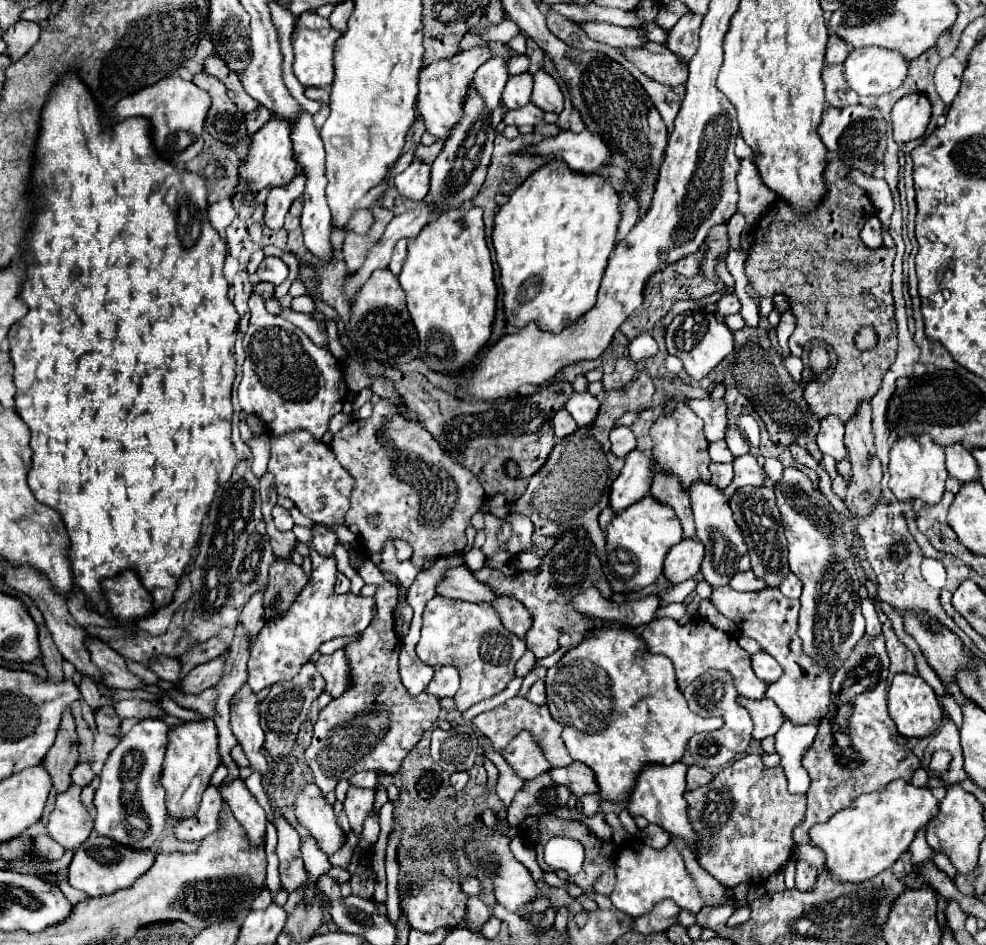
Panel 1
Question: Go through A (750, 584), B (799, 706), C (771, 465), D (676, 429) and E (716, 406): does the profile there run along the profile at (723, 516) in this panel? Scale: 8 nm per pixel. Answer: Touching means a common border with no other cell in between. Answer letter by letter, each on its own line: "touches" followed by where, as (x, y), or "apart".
A: touches (731, 577)
B: touches (720, 585)
C: apart
D: touches (698, 480)
E: apart

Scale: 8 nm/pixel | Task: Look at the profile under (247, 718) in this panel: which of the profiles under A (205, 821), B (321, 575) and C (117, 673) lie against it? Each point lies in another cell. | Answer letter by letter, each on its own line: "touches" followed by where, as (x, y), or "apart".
A: apart
B: touches (250, 688)
C: apart

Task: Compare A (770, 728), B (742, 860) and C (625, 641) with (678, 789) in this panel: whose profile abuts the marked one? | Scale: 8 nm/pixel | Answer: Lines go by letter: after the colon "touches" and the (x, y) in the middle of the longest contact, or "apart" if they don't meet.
A: apart
B: touches (688, 818)
C: touches (643, 767)

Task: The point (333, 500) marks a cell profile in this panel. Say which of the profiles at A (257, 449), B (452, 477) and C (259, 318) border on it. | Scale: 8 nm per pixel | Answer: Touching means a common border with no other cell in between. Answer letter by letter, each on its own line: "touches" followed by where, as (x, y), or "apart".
A: touches (270, 453)
B: touches (349, 475)
C: touches (297, 430)

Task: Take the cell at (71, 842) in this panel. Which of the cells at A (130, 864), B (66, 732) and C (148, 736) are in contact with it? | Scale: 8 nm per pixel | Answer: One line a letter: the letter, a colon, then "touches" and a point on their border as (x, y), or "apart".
A: touches (83, 842)
B: touches (54, 803)
C: touches (93, 822)

